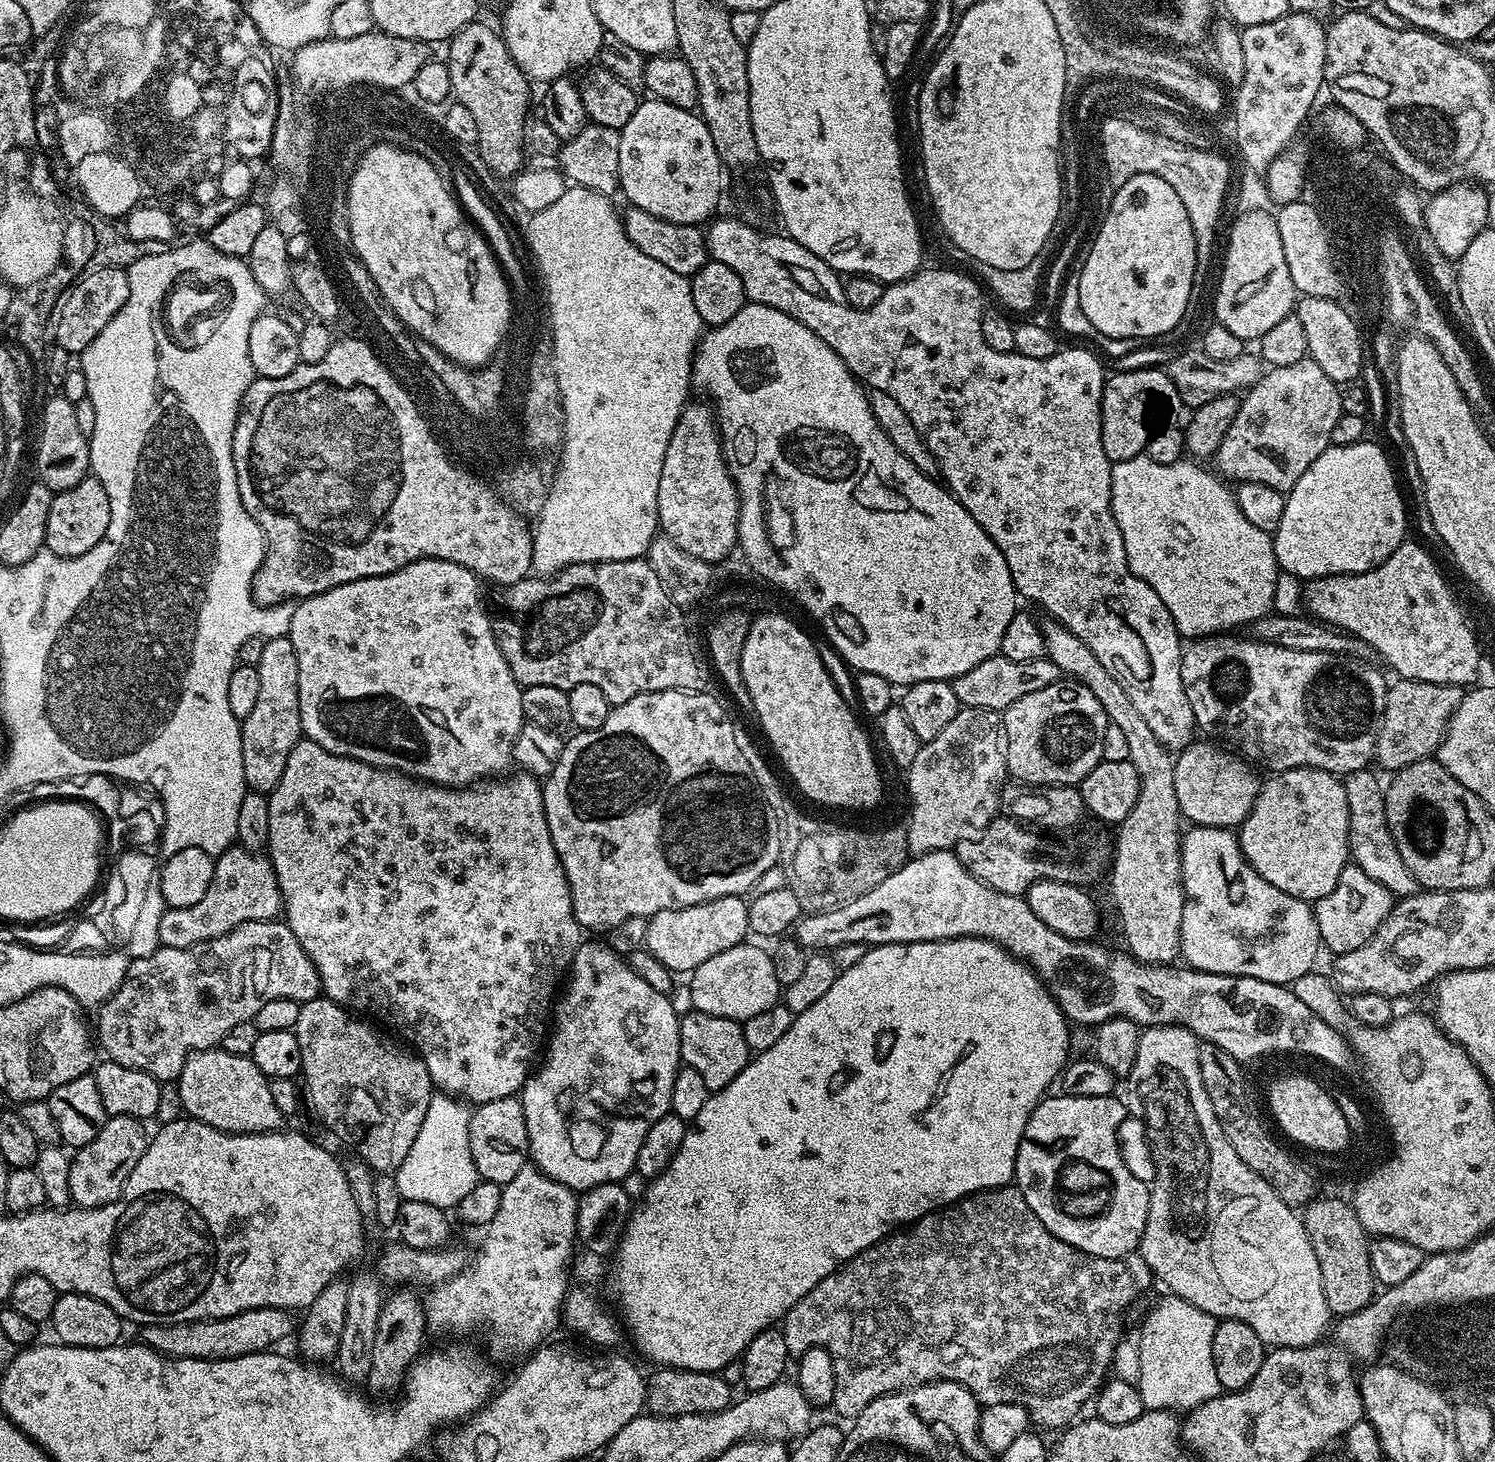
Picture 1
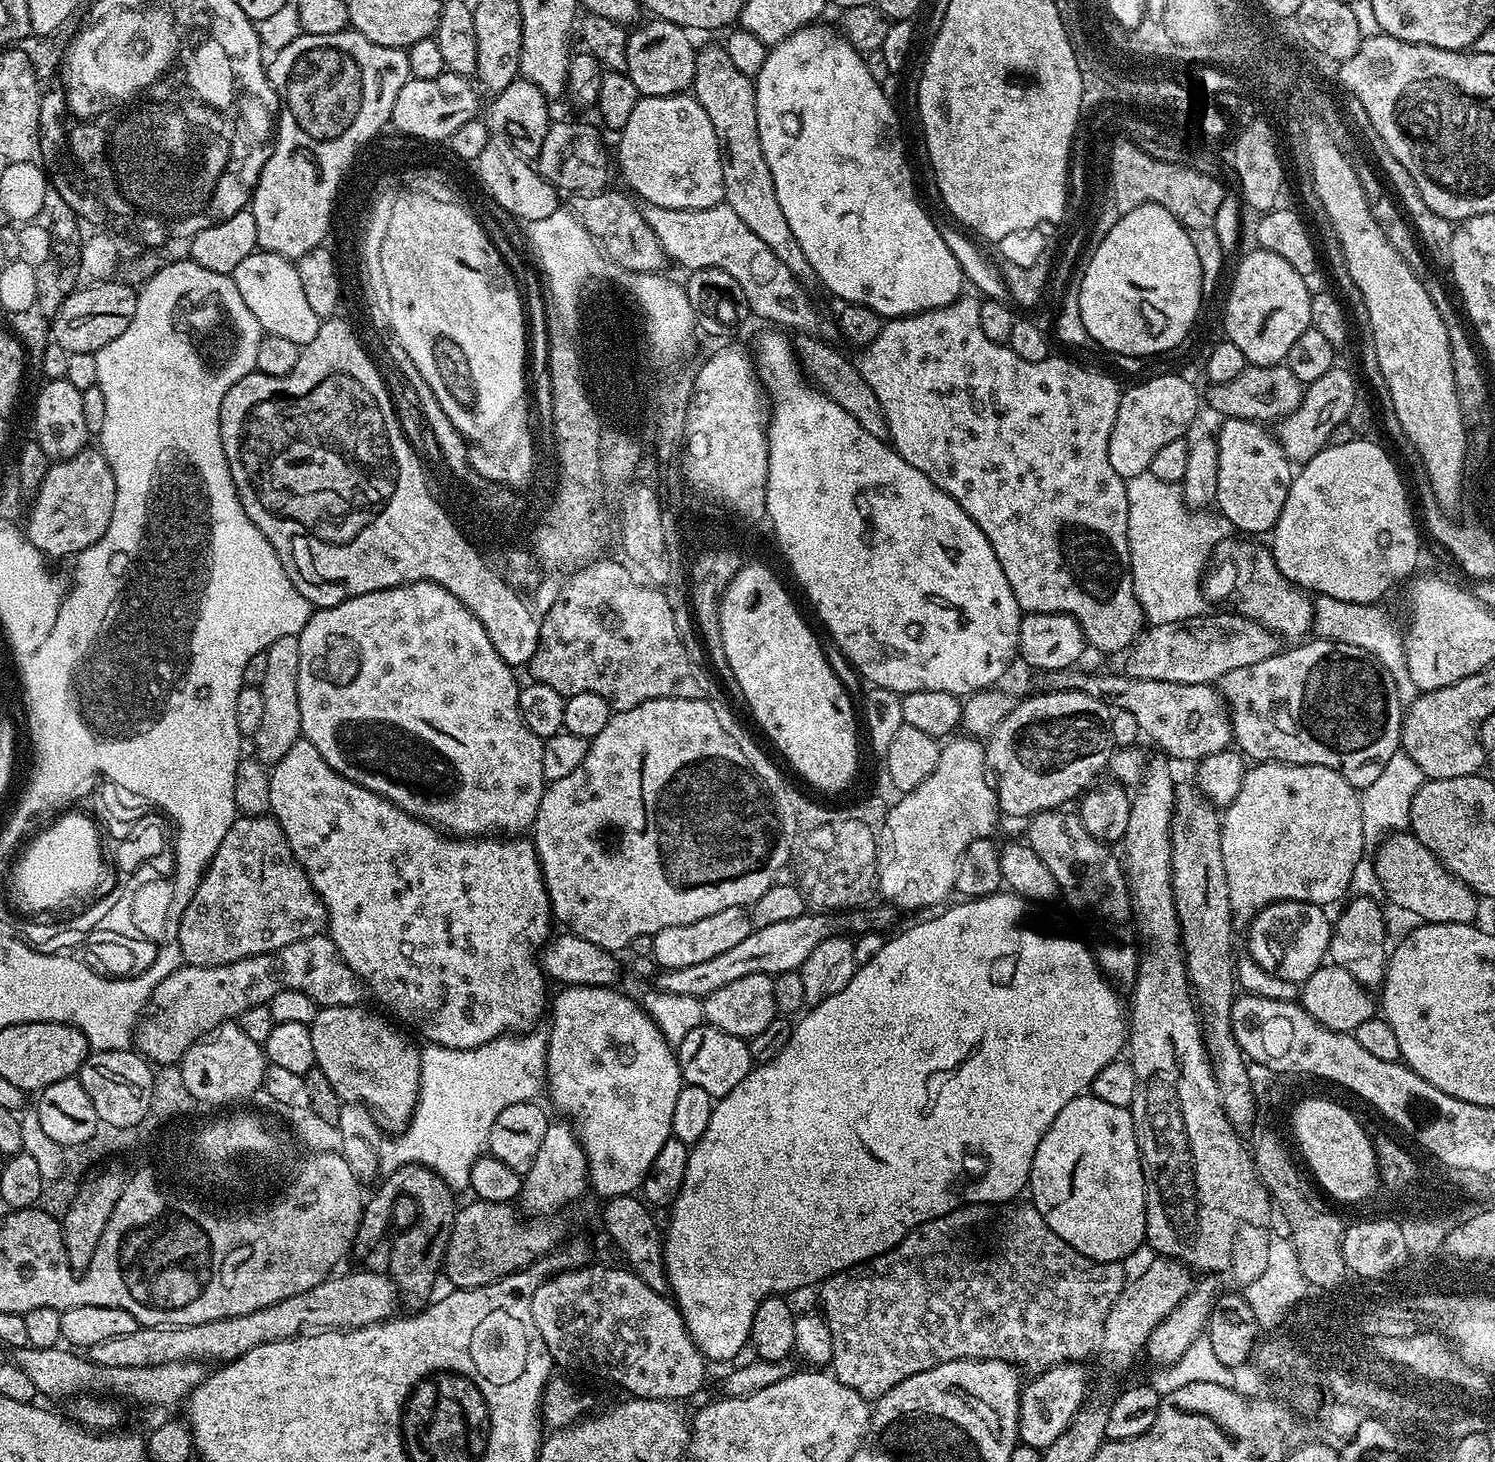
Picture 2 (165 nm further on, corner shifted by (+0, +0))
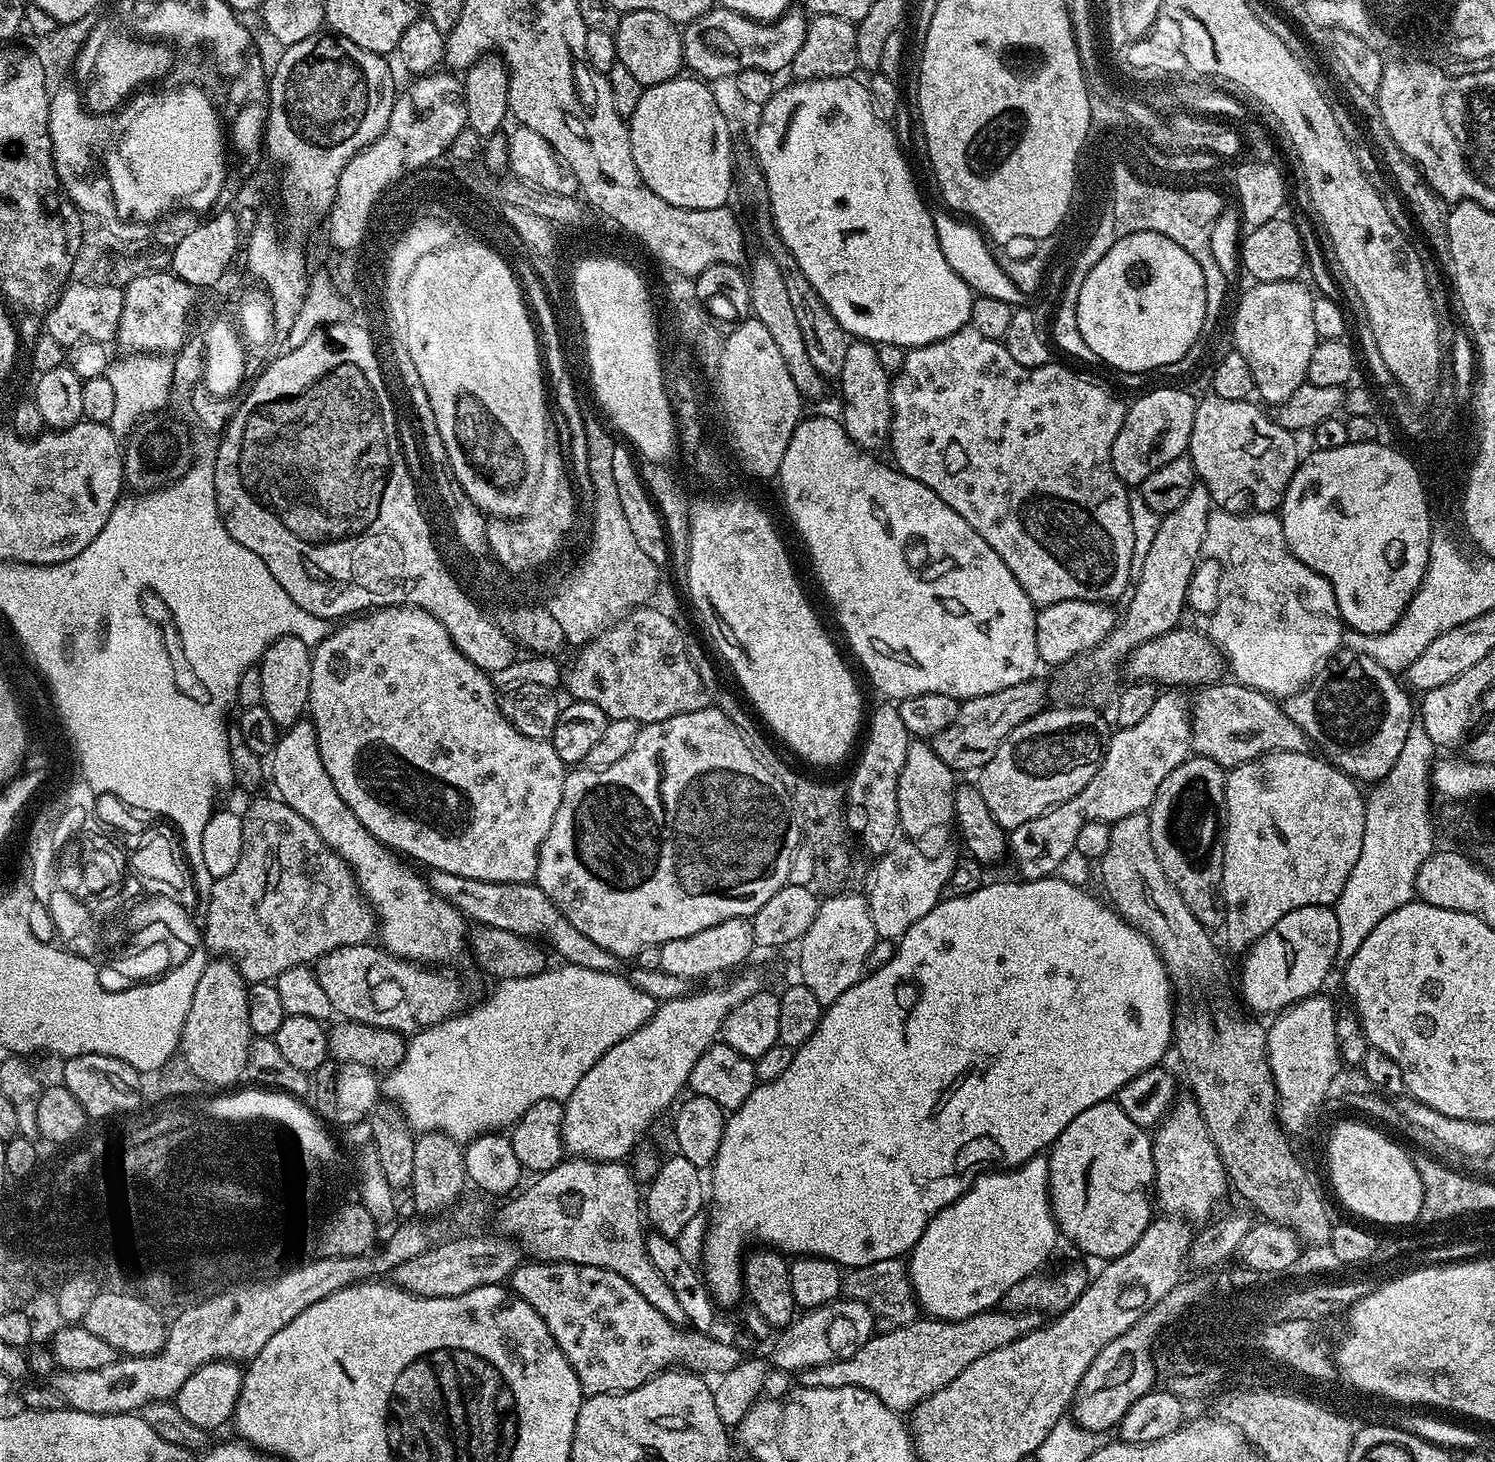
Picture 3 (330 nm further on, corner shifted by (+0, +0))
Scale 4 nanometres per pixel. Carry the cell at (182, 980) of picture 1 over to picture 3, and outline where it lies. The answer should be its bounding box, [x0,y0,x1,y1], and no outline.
[314,942,465,1034]

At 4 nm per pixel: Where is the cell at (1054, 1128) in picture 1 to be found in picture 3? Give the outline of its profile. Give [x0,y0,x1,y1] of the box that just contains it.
[1047,1099,1154,1261]

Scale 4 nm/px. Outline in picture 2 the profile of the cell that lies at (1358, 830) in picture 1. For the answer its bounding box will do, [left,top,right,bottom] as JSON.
[1374,830,1477,924]

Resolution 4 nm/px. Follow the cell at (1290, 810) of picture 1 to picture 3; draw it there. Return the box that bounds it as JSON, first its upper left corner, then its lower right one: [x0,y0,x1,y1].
[1222,751,1366,953]

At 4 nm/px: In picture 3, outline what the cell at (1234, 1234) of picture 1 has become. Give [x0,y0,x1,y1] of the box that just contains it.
[1152,1098,1229,1222]

